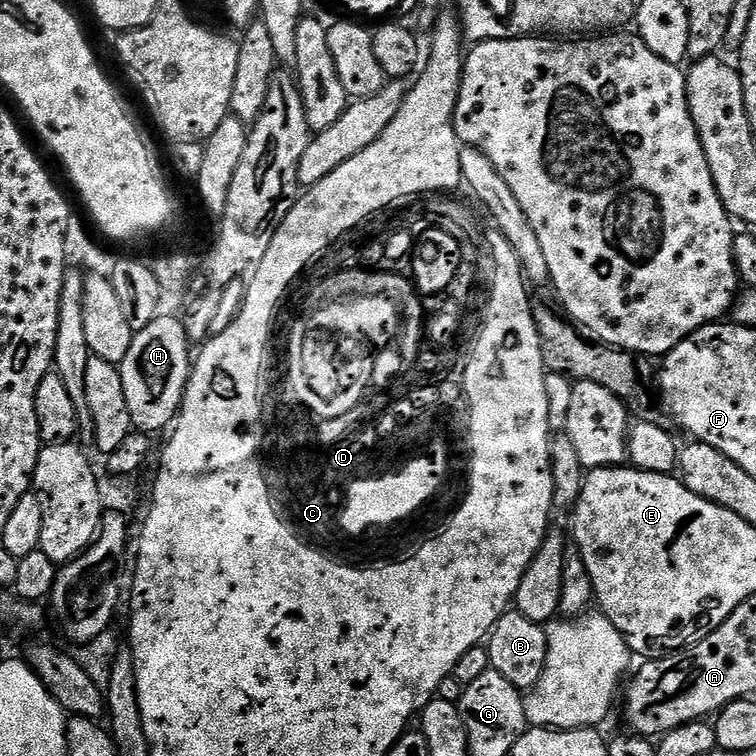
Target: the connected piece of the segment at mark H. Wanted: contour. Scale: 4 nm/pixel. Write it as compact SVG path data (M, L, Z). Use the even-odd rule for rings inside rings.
M157 315L150 326L135 333L125 360L118 367L122 390L126 390L126 406L130 406L133 429L157 434L175 421L184 400L190 371L190 341L183 323L172 316Z

